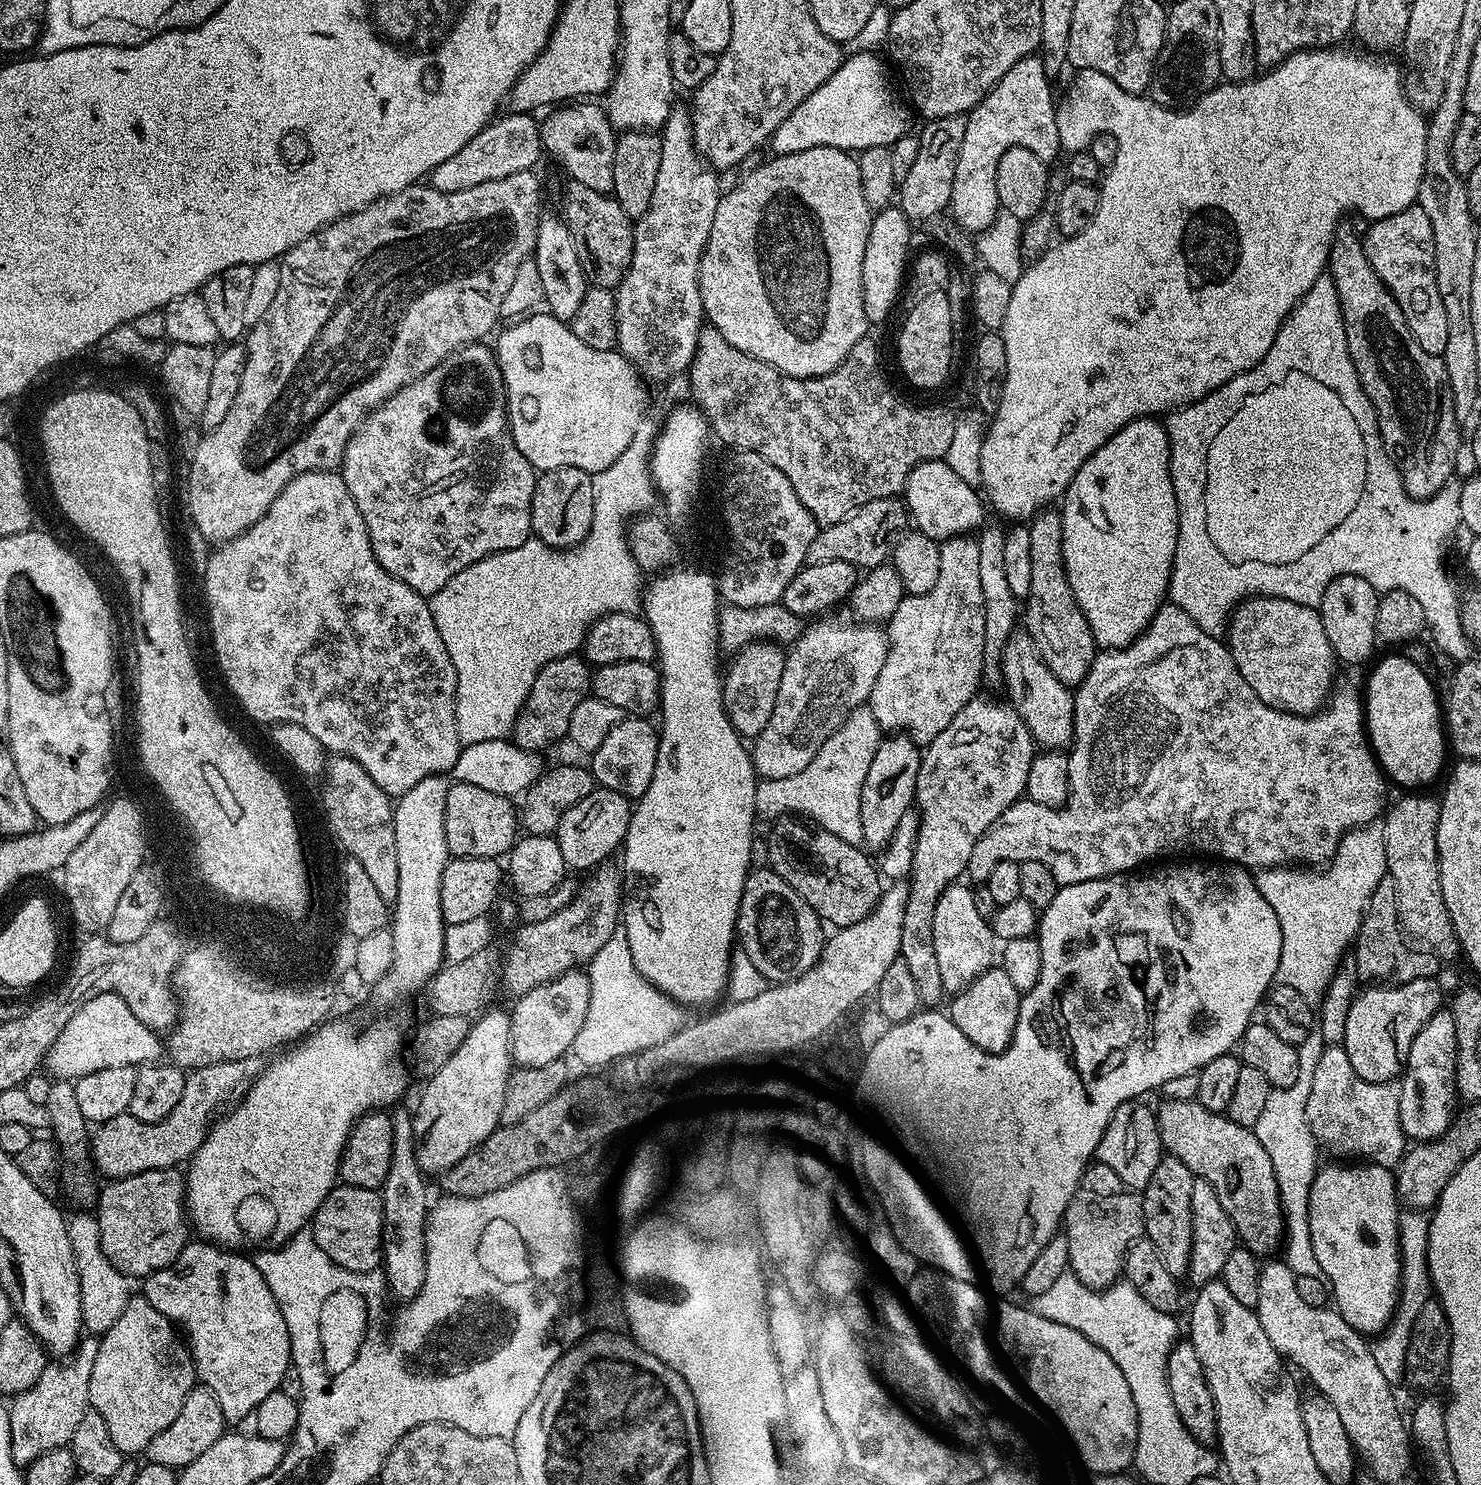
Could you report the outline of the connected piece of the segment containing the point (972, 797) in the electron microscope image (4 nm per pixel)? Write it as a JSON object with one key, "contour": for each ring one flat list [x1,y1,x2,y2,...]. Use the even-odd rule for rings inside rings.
{"contour":[[980,699,966,702,966,706,954,714,950,726,946,726,938,738,927,744,920,757,914,801,920,813,920,829,914,846,912,871,907,881,908,902,906,918,902,920,900,956,906,966,910,966,910,974,914,974,920,1003,924,1006,940,1006,946,1000,942,973,938,970,938,954,934,952,934,906,946,889,967,873,974,842,978,842,985,830,1025,795,1026,778,1030,774,1032,760,1038,755,1038,745,1032,739,1031,731,1011,703,999,704,996,700]]}

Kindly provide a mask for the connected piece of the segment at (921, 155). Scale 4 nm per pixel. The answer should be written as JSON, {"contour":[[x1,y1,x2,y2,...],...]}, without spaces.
{"contour":[[951,116,927,121,925,128,918,132,920,145,918,146,918,159,906,174,904,180,898,184,898,207,904,211,909,221,932,220,940,211,945,211,950,202,950,190,954,190,954,166,958,166,958,150,962,147,962,138,966,134,966,119,964,116]]}

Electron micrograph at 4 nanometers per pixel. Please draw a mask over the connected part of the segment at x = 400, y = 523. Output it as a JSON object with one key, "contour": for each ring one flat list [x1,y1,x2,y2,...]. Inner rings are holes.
{"contour":[[477,342,459,349,454,358,444,360,421,380,395,392,386,403,380,404,364,417,344,451,342,475,346,490,350,490,350,498,354,498,354,506,358,506,362,522,366,522,374,558,378,558,378,562,390,575,406,582,406,586,410,586,425,598,431,598,435,592,442,590,442,586,446,586,446,582,450,582,454,574,466,570,466,566,492,556,495,552,505,552,522,546,530,539,532,532,530,510,538,472,530,466,530,462,526,462,526,458,522,458,522,450,518,450,512,431,508,428,508,406,504,395,504,382,500,378,500,366,496,363,495,351,486,345,487,343]]}

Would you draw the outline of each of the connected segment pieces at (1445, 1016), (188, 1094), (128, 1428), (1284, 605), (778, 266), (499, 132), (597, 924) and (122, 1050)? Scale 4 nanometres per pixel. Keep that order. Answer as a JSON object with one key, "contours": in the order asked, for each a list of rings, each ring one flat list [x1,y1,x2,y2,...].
{"contours":[[[1451,1011,1435,1012,1418,1030,1414,1046,1410,1046,1407,1065,1400,1084,1400,1117,1405,1137,1412,1142,1427,1142,1439,1139,1454,1124,1452,1107,1458,1101,1456,1087,1456,1027]],[[259,1059,255,1060,224,1060,221,1064,211,1064,205,1068,197,1068,189,1071,184,1077,184,1089,182,1098,178,1098,178,1106,170,1110,158,1122,147,1124,138,1118,127,1114,118,1118,110,1118,110,1122,99,1125,90,1136,90,1160,95,1171,108,1176,109,1181,121,1180,134,1174,142,1174,146,1170,162,1170,163,1168,176,1168,190,1160,198,1150,198,1146,204,1141,204,1134,213,1123,212,1112,221,1111,220,1104,231,1105,240,1099,248,1091,249,1085,256,1079,256,1075,262,1067]],[[134,1294,128,1299,126,1310,122,1310,118,1322,114,1322,114,1326,110,1326,110,1330,106,1330,104,1335,99,1337,99,1341,98,1355,94,1358,94,1371,90,1373,88,1403,91,1411,102,1414,102,1419,106,1421,106,1427,110,1430,110,1438,114,1442,114,1446,118,1446,120,1452,125,1454,136,1454,132,1452,143,1453,150,1446,150,1442,154,1442,154,1438,158,1434,162,1434,162,1430,166,1430,166,1426,170,1426,170,1422,174,1422,175,1416,178,1415,178,1410,182,1410,182,1402,186,1402,186,1394,190,1394,190,1390,197,1387,198,1377,196,1366,192,1363,191,1351,187,1343,178,1335,172,1321,167,1320,162,1314,158,1314,158,1310,154,1310,154,1306,150,1306,150,1302,143,1294]],[[1277,596,1251,597,1243,604,1236,605,1226,625,1226,643,1242,678,1262,702,1296,716,1313,716,1329,703,1338,679,1338,661,1330,646,1330,638,1326,638,1326,626,1322,626,1322,618,1316,608]],[[818,146,802,150,798,154,773,155,771,159,765,164,758,165,753,172,746,173,729,192,727,189,721,195,718,210,714,210,714,226,710,226,708,241,700,259,698,286,707,323,716,328,718,334,722,334,726,342,730,342,730,346,742,350,742,354,750,354,774,366,788,376,809,380,815,376,825,376,835,370,869,331,862,290,862,258,866,254,866,238,870,234,874,212,869,208,866,198,862,198,860,161,853,153,842,148]],[[509,111,509,116,497,115,484,127,454,158,446,158,442,166,434,166,430,173,430,186,434,190,453,192,454,190,470,190,482,182,494,182,498,178,510,178,510,174,527,172,535,169,542,157,540,129,531,115]],[[597,867,587,877,589,880,577,887,572,901,562,906,558,914,542,922,517,927,516,937,504,956,504,988,509,997,526,994,542,982,587,965,594,954,602,950,606,938,618,930,618,921,622,916,622,880,617,869,615,872,608,867]],[[107,992,86,1001,74,1018,62,1026,62,1034,58,1034,48,1051,46,1068,48,1066,47,1071,55,1079,75,1082,80,1076,94,1074,94,1070,127,1064,143,1066,159,1061,161,1056,161,1037,138,1022,138,1018,134,1018,134,1010,130,1010,130,1006,126,1006,118,994]]]}

